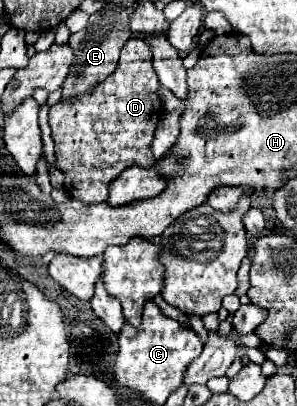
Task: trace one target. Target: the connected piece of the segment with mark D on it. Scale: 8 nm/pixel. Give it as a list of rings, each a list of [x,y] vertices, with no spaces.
[[[130,38],[121,50],[119,67],[115,69],[113,75],[97,83],[89,93],[79,93],[69,101],[61,99],[57,105],[49,109],[51,137],[55,141],[55,165],[65,175],[65,189],[73,199],[79,199],[83,203],[105,201],[109,181],[115,179],[121,171],[133,165],[143,169],[151,169],[155,165],[151,141],[157,123],[163,117],[157,89],[159,89],[159,79],[153,71],[151,47],[144,39]]]

